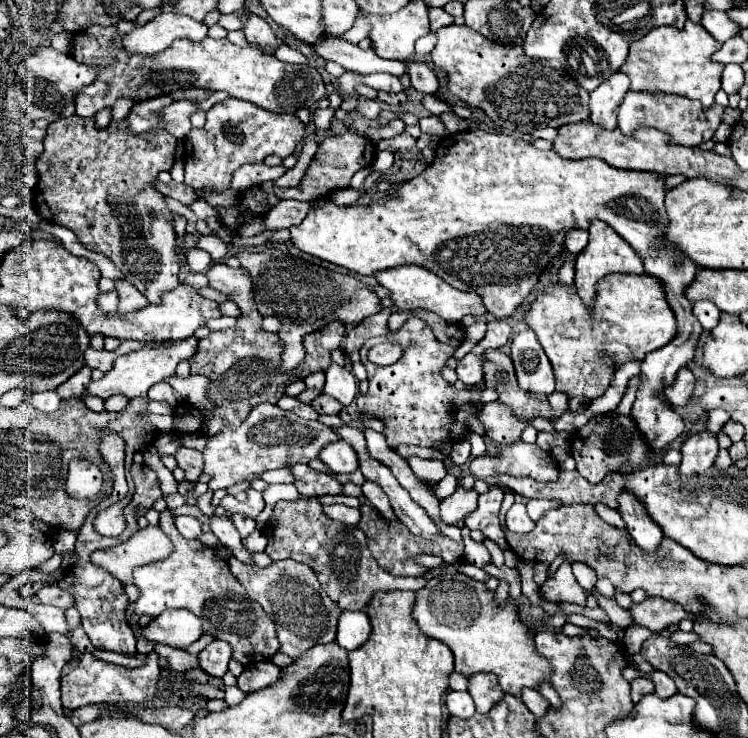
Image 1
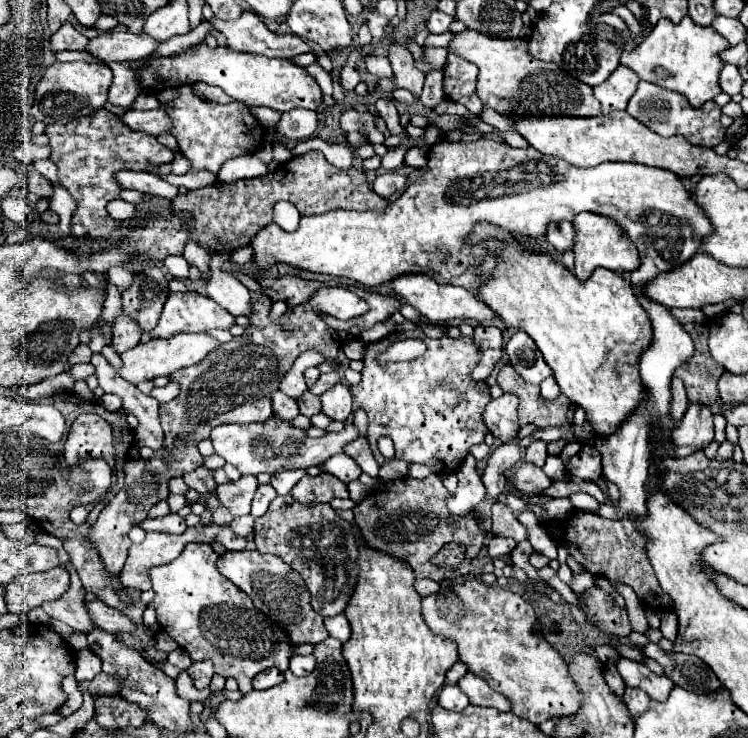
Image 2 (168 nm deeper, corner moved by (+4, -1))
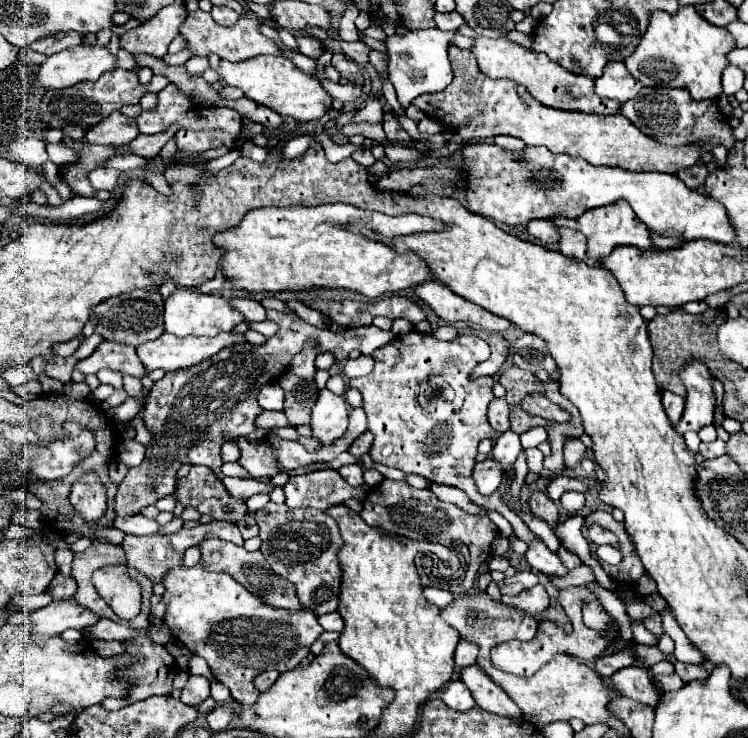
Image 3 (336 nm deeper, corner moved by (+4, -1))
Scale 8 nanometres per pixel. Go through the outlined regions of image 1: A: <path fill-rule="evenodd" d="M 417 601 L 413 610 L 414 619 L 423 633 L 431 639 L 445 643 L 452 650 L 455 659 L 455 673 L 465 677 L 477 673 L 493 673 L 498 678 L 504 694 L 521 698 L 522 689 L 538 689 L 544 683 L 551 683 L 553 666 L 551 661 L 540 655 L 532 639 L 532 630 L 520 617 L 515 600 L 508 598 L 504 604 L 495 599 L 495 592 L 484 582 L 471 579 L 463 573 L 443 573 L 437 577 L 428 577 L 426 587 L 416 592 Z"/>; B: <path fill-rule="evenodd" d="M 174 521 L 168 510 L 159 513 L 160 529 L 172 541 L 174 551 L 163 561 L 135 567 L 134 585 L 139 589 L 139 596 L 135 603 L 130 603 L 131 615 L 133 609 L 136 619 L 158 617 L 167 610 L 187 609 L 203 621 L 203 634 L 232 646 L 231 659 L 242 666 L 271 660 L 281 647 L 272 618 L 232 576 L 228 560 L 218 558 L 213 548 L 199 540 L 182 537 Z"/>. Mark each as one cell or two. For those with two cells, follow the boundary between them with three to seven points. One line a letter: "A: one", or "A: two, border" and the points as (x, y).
A: one
B: one

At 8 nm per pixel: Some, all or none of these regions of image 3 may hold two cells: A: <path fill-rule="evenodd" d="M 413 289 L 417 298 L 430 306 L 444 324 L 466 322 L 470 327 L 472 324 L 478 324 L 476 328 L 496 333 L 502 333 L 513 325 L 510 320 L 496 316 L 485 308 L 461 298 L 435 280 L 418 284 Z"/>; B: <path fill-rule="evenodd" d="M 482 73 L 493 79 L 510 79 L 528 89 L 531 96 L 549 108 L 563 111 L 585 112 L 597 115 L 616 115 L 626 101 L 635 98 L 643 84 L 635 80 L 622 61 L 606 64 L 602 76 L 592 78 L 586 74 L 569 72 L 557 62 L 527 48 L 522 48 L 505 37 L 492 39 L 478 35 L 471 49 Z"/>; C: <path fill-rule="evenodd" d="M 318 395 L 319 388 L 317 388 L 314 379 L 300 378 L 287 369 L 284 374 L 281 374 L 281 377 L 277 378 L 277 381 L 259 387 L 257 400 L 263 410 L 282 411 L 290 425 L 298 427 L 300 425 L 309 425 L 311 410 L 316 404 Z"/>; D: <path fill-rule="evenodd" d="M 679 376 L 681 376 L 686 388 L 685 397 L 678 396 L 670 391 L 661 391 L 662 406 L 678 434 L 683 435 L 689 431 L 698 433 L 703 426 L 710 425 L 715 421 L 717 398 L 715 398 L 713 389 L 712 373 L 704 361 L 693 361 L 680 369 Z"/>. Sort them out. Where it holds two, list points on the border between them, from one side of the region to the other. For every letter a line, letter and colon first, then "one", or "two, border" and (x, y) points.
A: one
B: two, border (595, 79), (594, 90), (599, 95), (617, 100), (622, 104)
C: two, border (277, 381), (284, 394), (281, 410)
D: two, border (685, 397), (683, 411), (675, 427)

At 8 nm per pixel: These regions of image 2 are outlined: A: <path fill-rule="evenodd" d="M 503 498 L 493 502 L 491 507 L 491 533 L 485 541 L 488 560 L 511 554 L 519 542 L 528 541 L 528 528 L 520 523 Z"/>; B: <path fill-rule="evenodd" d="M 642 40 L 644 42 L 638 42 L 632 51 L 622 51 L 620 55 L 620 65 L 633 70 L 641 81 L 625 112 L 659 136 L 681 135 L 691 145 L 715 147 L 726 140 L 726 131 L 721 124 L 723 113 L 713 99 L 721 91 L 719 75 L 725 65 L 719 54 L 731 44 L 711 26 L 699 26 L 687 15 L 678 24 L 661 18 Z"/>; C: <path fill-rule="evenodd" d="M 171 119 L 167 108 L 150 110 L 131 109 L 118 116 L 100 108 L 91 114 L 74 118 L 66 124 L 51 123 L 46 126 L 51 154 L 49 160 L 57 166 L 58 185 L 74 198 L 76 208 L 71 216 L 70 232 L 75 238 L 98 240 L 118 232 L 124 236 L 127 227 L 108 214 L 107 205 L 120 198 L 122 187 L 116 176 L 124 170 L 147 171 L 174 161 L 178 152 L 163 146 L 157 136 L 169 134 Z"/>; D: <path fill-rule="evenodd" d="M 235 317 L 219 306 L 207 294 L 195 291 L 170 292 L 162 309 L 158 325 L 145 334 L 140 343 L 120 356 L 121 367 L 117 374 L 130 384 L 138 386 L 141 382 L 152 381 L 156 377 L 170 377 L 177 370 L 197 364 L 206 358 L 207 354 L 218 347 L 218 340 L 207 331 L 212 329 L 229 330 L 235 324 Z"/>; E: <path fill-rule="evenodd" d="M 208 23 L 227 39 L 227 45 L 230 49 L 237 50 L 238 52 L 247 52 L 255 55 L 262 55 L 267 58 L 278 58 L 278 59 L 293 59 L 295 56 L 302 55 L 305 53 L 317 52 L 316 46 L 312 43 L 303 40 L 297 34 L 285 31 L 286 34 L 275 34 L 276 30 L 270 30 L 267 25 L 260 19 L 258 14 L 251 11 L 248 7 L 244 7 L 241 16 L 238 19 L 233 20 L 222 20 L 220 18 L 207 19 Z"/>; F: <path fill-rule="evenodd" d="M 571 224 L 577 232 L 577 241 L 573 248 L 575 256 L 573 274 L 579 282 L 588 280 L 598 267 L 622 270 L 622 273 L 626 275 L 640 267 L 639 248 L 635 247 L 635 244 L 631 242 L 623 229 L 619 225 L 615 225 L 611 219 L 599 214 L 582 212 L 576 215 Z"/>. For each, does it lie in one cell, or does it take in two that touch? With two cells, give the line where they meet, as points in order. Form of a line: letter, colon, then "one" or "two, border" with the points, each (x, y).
A: two, border (490, 535), (511, 537), (517, 542)
B: two, border (641, 81), (649, 81), (681, 93), (694, 107), (700, 107), (706, 101), (712, 100)
C: two, border (121, 116), (120, 118), (132, 129), (146, 131), (156, 137)
D: two, border (206, 333), (181, 332), (172, 337), (146, 337)
E: one
F: one

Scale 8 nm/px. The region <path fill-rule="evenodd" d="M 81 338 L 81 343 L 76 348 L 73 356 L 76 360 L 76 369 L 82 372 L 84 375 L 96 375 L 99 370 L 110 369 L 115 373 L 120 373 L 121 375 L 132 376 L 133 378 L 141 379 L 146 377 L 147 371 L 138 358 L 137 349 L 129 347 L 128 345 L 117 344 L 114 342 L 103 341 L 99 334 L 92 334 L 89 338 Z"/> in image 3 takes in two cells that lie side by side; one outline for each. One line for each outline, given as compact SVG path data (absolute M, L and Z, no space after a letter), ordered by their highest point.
M95 333L90 335L89 338L80 338L81 343L73 354L76 360L83 360L88 358L88 356L91 356L94 350L96 350L96 348L98 348L98 346L100 345L100 342L103 341L101 337L99 337L99 334Z
M108 341L100 342L93 354L79 360L75 368L84 375L96 375L103 369L138 379L147 375L144 364L138 358L137 349Z

